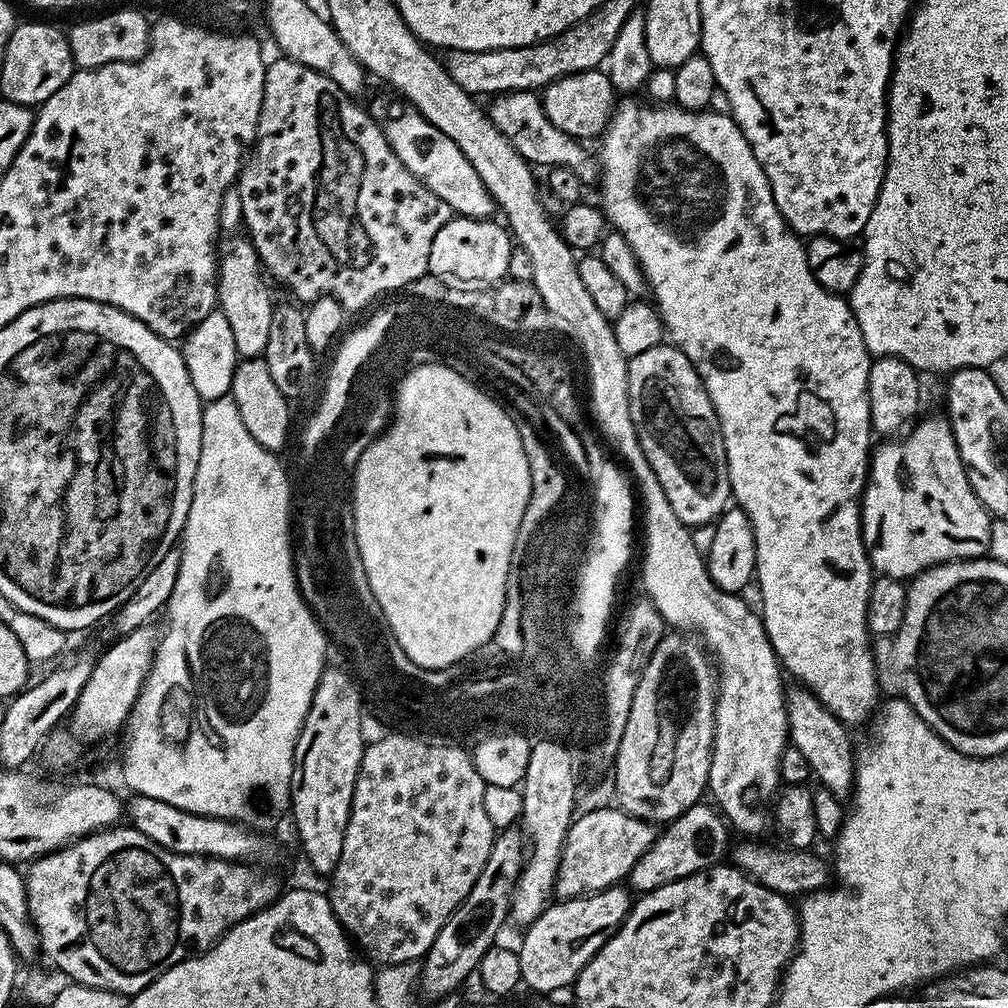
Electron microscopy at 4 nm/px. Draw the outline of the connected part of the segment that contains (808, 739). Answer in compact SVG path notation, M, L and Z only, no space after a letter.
M803 686L789 691L786 696L788 706L788 739L791 747L802 750L806 762L812 768L812 776L818 780L819 787L825 788L837 798L851 793L856 779L856 757L854 755L854 743L848 738L849 729L837 718L825 704L813 693Z

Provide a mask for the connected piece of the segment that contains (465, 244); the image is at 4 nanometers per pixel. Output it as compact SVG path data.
M456 216L434 234L434 242L430 246L428 272L439 276L445 282L459 282L464 286L495 286L508 276L510 254L514 247L513 237L503 223L495 224L495 219L473 220L470 216Z

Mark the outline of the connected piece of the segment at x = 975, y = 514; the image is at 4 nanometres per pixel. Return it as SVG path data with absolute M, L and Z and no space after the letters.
M943 415L926 416L917 419L905 435L875 445L860 506L860 526L864 529L868 561L879 575L905 582L936 564L987 557L991 546L991 526L994 520L966 478L952 426Z

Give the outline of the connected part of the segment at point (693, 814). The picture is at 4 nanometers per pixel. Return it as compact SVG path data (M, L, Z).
M701 802L687 808L679 818L671 821L657 835L650 850L646 850L642 858L638 858L638 862L626 878L633 893L653 892L658 890L658 886L693 876L694 873L713 867L725 859L730 848L729 825L715 807L707 808L706 804Z

